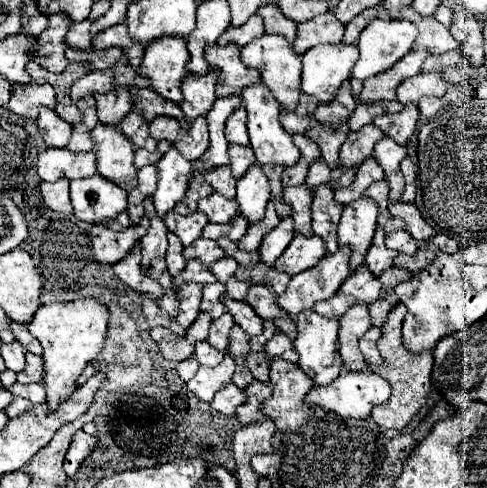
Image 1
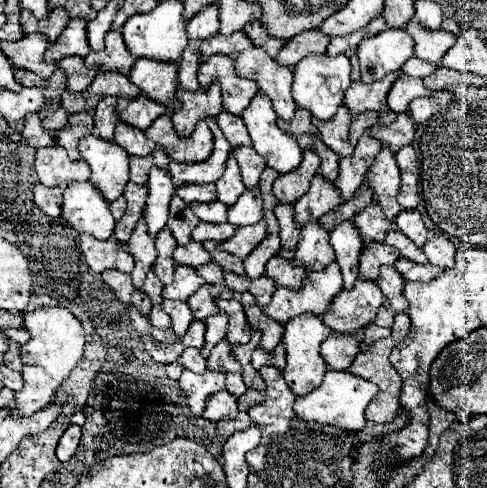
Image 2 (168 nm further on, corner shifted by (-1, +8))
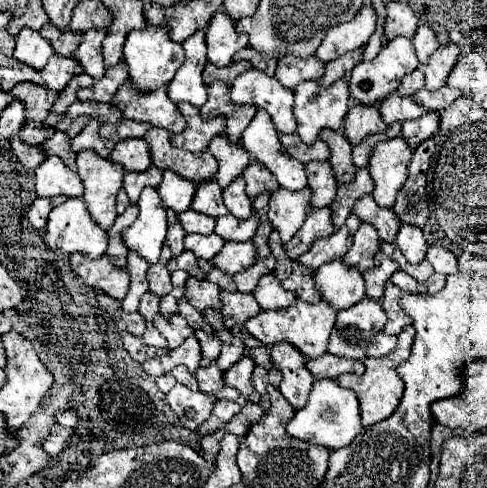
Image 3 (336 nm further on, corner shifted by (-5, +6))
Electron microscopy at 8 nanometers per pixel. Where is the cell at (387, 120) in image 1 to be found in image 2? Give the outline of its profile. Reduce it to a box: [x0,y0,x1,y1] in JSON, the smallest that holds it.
[368,113,416,153]

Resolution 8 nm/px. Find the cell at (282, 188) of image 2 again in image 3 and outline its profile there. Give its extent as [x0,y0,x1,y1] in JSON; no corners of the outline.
[268,187,312,243]

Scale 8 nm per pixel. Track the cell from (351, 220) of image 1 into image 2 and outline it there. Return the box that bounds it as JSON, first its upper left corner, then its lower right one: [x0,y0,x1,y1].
[330,221,360,289]

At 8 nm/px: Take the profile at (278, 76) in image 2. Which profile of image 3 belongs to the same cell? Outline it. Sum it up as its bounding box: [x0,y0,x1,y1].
[230,69,296,133]

